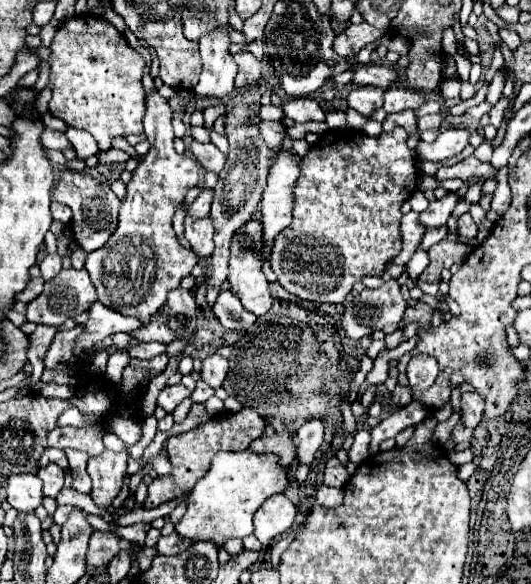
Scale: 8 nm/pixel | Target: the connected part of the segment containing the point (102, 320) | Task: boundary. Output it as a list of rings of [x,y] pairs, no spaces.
[[[95,302],[91,306],[91,318],[85,324],[85,332],[75,342],[75,356],[85,356],[91,352],[95,342],[101,342],[109,334],[117,332],[133,332],[139,330],[143,324],[137,316],[125,316],[117,314],[115,310],[103,306],[101,302]]]

